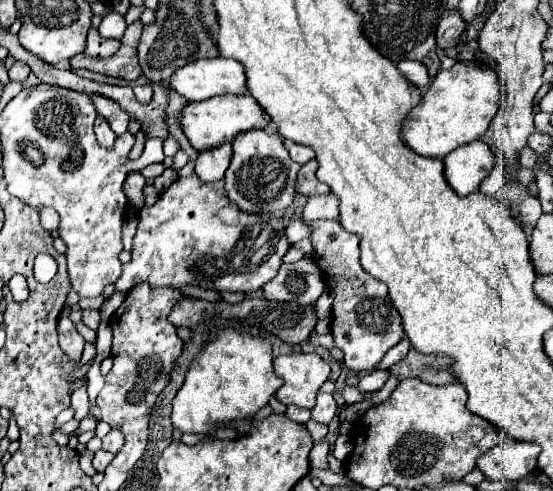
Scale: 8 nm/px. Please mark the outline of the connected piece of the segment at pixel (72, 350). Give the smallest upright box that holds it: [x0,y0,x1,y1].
[59,309,85,361]

